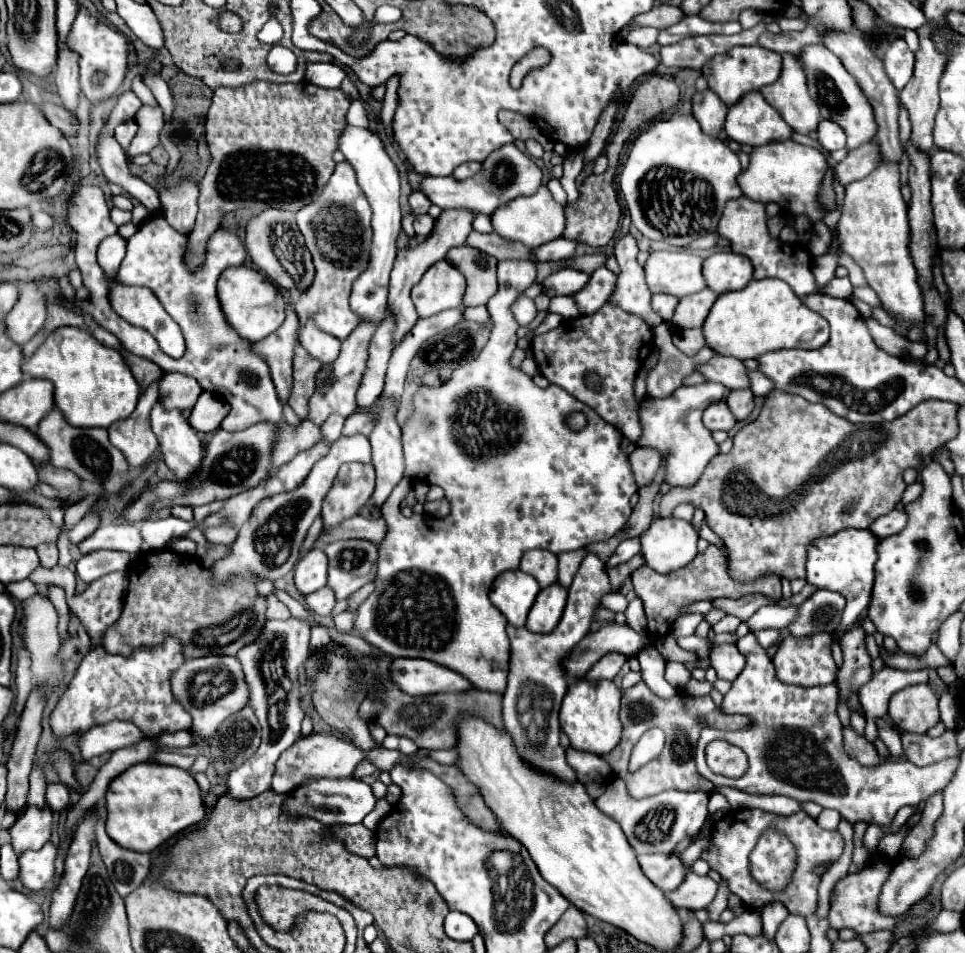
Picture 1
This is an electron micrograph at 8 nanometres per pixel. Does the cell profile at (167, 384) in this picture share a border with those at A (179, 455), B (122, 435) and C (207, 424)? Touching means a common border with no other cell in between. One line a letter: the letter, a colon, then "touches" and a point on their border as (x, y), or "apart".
A: touches (170, 407)
B: touches (158, 390)
C: touches (196, 399)

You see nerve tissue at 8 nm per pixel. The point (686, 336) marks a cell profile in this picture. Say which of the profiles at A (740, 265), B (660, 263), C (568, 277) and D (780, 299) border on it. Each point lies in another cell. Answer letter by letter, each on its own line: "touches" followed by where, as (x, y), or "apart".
A: apart
B: apart
C: apart
D: touches (703, 336)

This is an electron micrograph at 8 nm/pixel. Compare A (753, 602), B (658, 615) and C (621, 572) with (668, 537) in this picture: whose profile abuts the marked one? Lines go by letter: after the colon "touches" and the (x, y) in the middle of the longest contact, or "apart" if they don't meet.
A: apart
B: touches (671, 570)
C: touches (643, 556)

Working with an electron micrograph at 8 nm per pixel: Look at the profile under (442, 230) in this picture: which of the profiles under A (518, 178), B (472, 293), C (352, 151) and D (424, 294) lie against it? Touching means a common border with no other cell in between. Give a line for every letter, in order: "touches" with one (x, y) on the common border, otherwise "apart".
A: touches (461, 208)
B: touches (453, 247)
C: touches (389, 275)
D: touches (417, 282)

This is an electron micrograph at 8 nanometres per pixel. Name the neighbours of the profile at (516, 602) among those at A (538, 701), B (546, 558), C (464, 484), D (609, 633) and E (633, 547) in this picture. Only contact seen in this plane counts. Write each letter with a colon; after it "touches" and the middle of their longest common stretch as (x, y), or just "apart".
A: touches (515, 626)
B: touches (532, 576)
C: touches (489, 592)
D: apart
E: apart

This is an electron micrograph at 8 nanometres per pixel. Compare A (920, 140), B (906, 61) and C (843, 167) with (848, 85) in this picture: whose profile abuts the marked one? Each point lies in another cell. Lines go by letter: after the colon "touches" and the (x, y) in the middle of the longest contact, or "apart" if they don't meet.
A: apart
B: apart
C: touches (859, 144)

